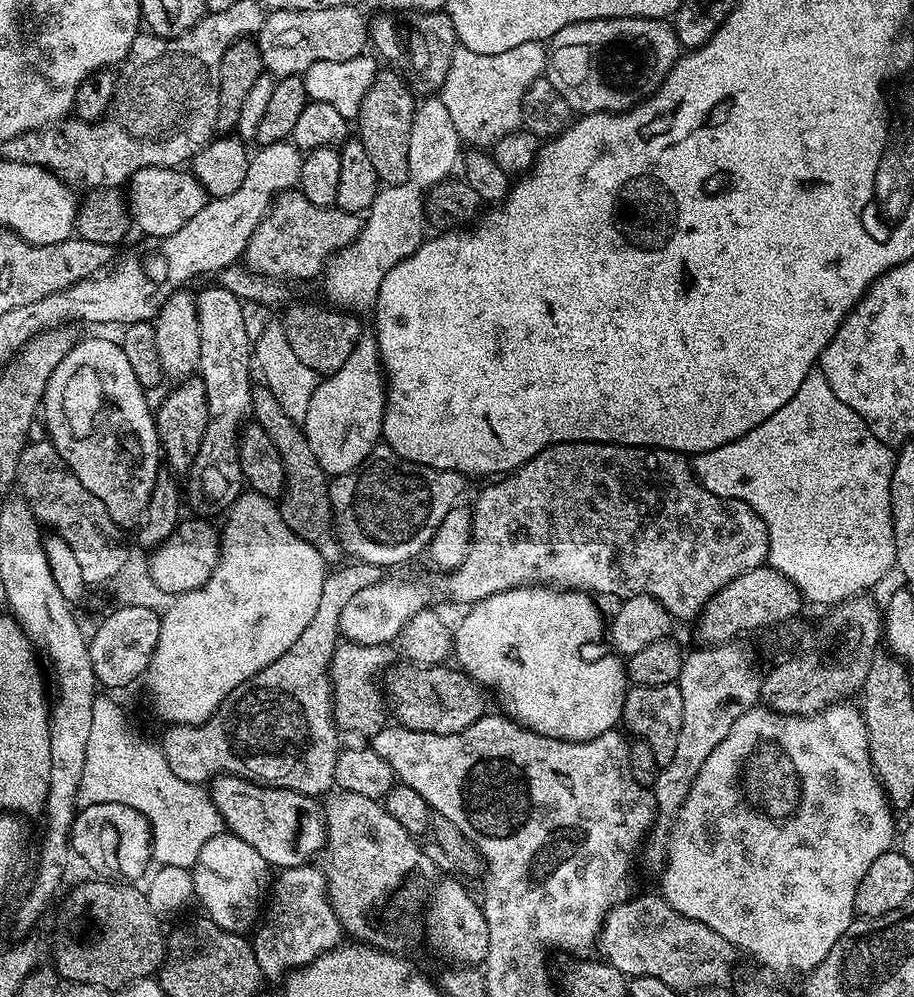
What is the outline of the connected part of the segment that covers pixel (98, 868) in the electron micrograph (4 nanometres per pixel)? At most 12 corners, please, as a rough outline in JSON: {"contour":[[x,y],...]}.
{"contour":[[114,802],[85,804],[70,848],[97,877],[149,871],[146,818]]}

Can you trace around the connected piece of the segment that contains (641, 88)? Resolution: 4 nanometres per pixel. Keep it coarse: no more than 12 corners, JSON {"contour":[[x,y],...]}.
{"contour":[[667,19],[587,20],[547,41],[573,113],[627,112],[682,49]]}

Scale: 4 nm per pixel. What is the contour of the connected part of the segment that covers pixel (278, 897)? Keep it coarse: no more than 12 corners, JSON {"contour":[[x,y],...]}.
{"contour":[[285,868],[251,933],[279,981],[342,940],[323,871]]}

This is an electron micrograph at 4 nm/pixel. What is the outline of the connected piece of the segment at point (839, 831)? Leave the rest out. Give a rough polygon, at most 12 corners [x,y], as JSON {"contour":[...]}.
{"contour":[[861,709],[746,710],[659,895],[807,974],[893,847]]}

